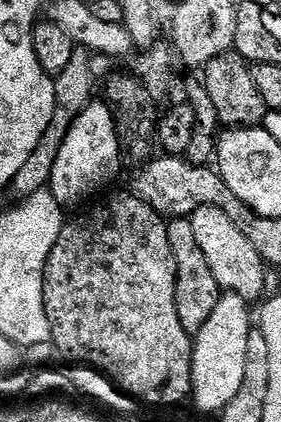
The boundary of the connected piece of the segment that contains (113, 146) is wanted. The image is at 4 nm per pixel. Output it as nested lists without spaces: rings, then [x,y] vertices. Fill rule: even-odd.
[[[90,101],[75,117],[71,129],[63,137],[63,145],[59,145],[59,155],[55,157],[55,169],[51,169],[47,188],[55,201],[63,205],[81,203],[84,199],[92,200],[98,193],[104,192],[104,187],[121,167],[120,145],[119,123],[113,117],[113,110],[104,101]]]

